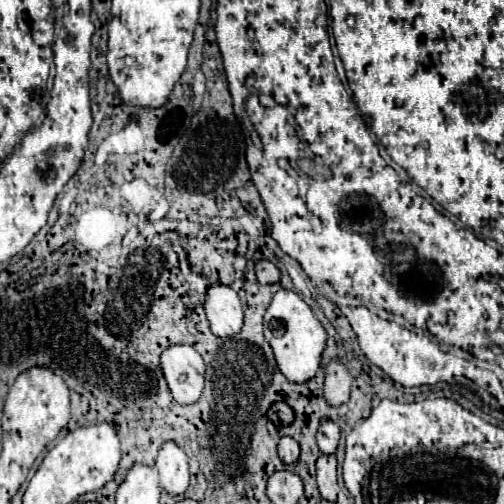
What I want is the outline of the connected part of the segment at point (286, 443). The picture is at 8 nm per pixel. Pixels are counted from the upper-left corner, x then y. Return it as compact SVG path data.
M282 437L278 443L278 455L286 465L294 465L300 455L300 445L292 437Z

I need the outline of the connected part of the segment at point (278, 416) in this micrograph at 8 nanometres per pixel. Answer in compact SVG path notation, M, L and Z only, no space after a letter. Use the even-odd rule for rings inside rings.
M278 401L268 409L268 419L278 427L280 425L290 425L294 421L294 413L284 401Z

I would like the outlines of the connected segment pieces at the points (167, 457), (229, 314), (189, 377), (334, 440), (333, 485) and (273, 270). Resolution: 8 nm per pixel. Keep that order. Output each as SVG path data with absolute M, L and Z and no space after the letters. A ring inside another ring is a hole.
M174 441L160 447L156 469L160 473L160 485L170 495L182 495L188 489L188 457Z
M214 283L206 291L204 311L210 321L210 329L218 337L232 337L242 329L242 303L238 293L222 283Z
M170 345L160 355L160 369L180 405L198 401L204 387L204 361L190 345Z
M326 419L324 423L320 423L316 441L322 453L334 453L338 447L338 439L340 439L340 427L332 419Z
M320 455L316 461L316 481L322 499L336 501L338 483L336 483L336 455Z
M260 259L260 261L256 261L256 277L258 277L258 281L264 285L264 283L278 283L280 281L280 271L278 271L278 267L274 265L274 263L270 263L270 261L266 261L266 259Z

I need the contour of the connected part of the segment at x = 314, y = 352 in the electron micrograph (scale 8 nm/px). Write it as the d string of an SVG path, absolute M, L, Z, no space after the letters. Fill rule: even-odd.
M288 289L276 291L276 295L272 297L272 303L264 315L264 335L266 335L266 341L274 349L274 357L276 357L280 371L290 381L304 383L316 375L320 355L326 345L326 331L300 295L296 295L294 291L288 291Z

